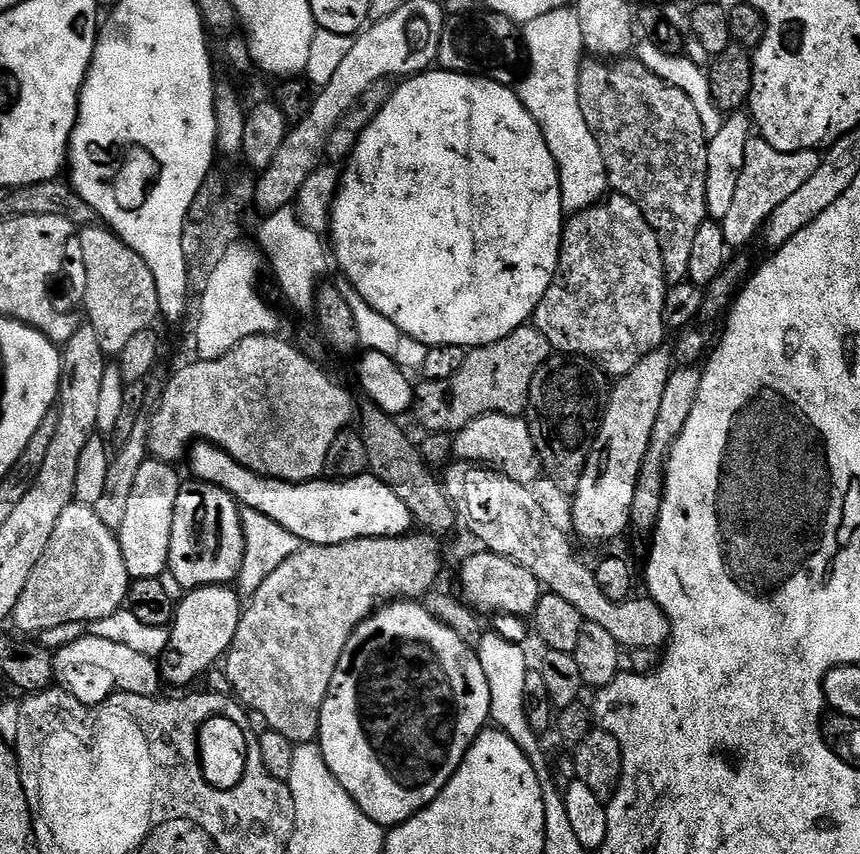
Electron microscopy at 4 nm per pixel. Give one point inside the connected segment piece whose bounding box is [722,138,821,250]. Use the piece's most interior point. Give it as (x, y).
(768, 177)

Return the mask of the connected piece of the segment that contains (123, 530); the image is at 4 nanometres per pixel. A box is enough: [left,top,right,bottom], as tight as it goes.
[118,458,182,581]

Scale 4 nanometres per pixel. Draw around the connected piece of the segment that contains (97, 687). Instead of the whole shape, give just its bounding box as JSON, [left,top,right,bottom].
[52,634,162,704]

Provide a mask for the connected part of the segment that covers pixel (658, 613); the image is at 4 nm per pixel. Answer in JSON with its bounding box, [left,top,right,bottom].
[442,462,672,650]

